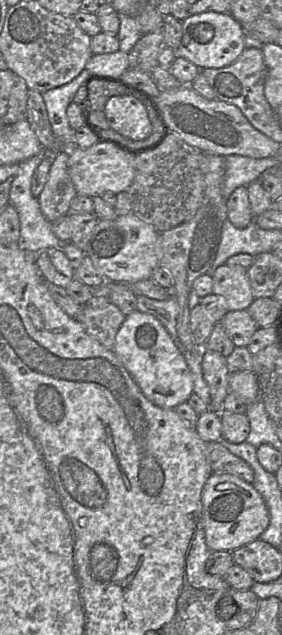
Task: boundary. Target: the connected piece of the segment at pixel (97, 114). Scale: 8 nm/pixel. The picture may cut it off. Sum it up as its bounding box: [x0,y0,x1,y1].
[87,80,133,129]

